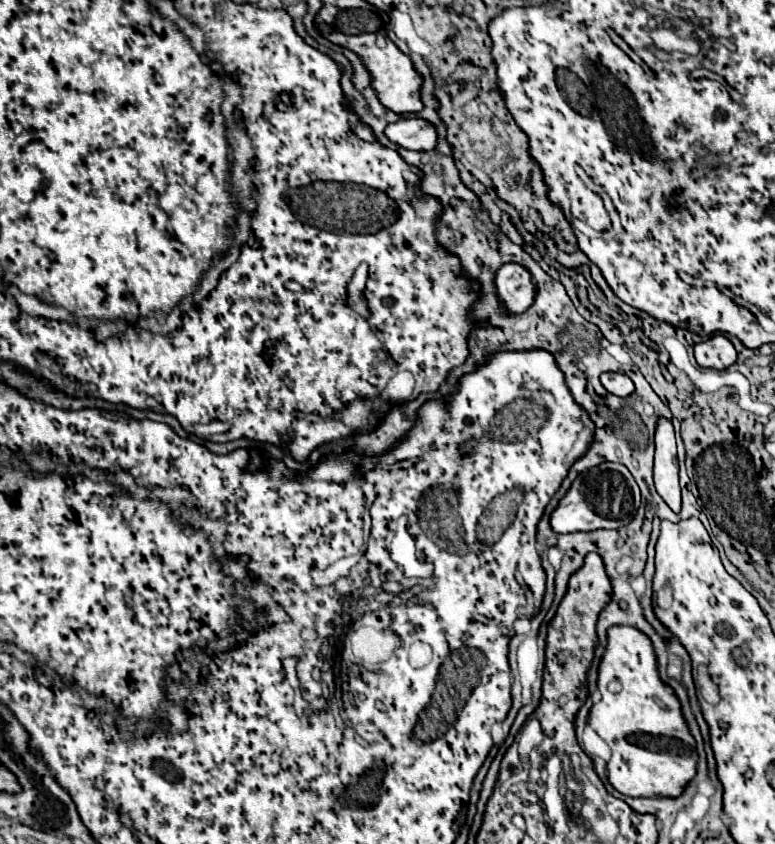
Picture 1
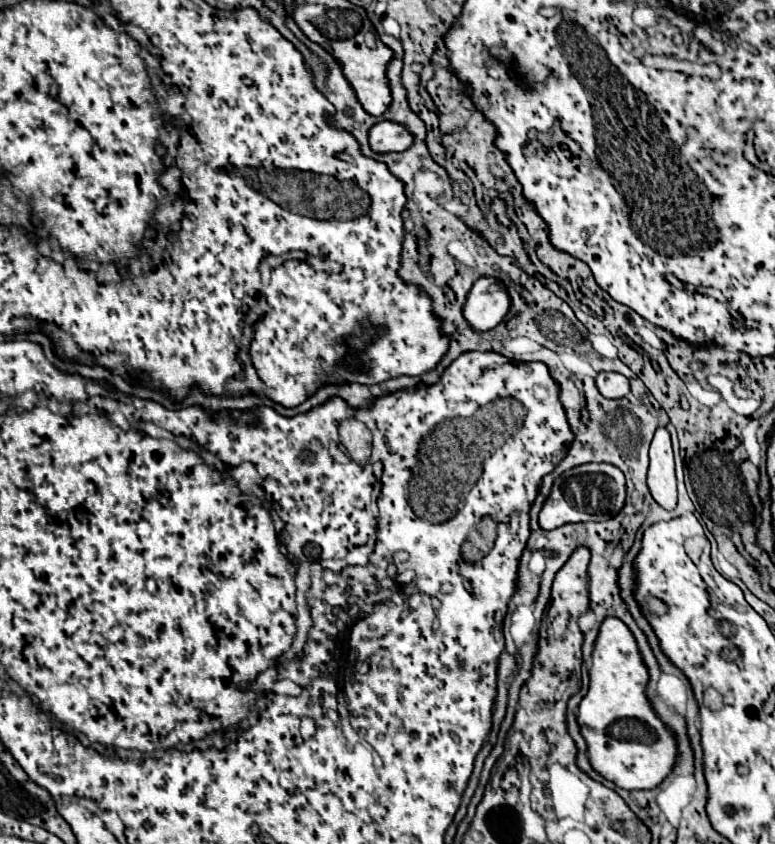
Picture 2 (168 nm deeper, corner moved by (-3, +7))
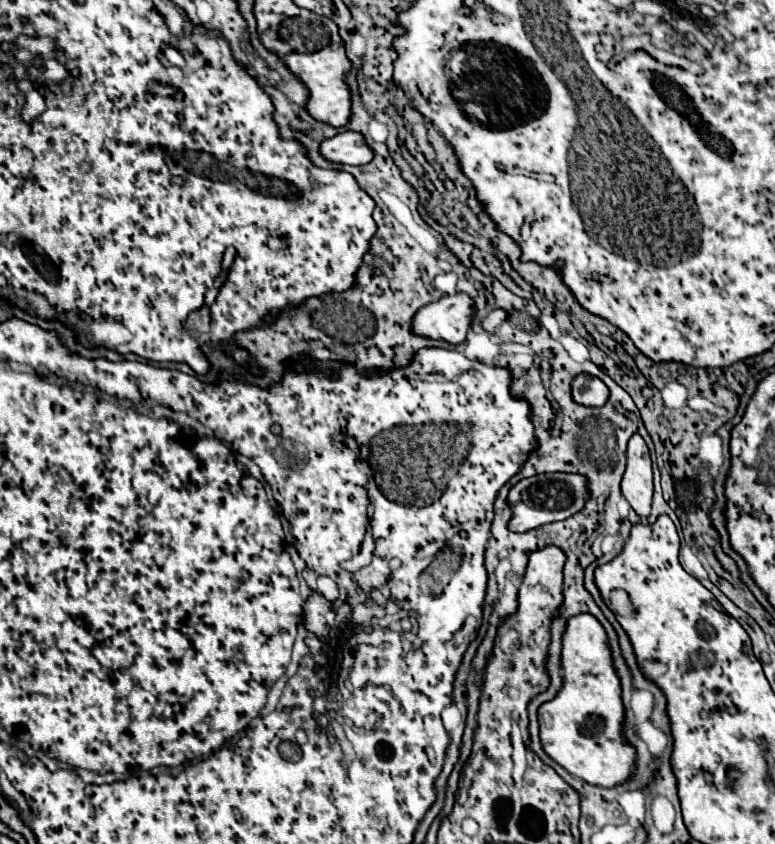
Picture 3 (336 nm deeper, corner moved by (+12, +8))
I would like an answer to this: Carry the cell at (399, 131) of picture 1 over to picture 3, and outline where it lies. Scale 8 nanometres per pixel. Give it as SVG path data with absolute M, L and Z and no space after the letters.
M346 130L342 134L336 134L334 138L324 140L320 144L320 152L326 160L354 166L368 164L374 158L374 150L364 142L364 136L352 130Z

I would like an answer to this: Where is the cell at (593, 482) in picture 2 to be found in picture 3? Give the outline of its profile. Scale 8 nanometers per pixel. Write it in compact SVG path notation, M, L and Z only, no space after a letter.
M550 472L550 474L538 474L520 480L516 486L512 486L508 494L508 504L514 512L508 528L512 532L528 532L538 526L556 522L556 520L566 520L574 514L578 514L586 500L590 498L588 490L588 478L582 474L566 474L566 472Z

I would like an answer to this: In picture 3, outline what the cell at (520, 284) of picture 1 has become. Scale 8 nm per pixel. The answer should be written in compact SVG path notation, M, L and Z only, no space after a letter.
M464 292L442 296L438 302L432 302L418 310L414 316L412 328L420 336L442 338L450 344L460 344L466 340L466 334L472 326L472 298Z

